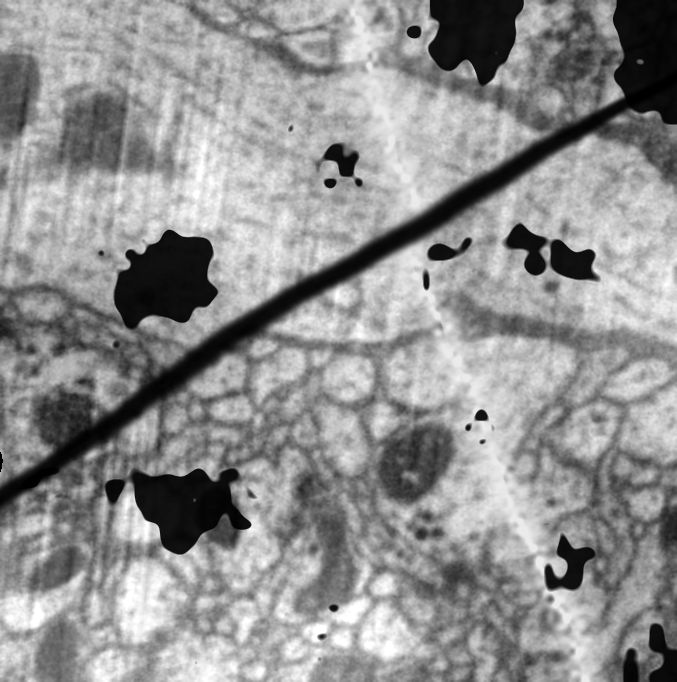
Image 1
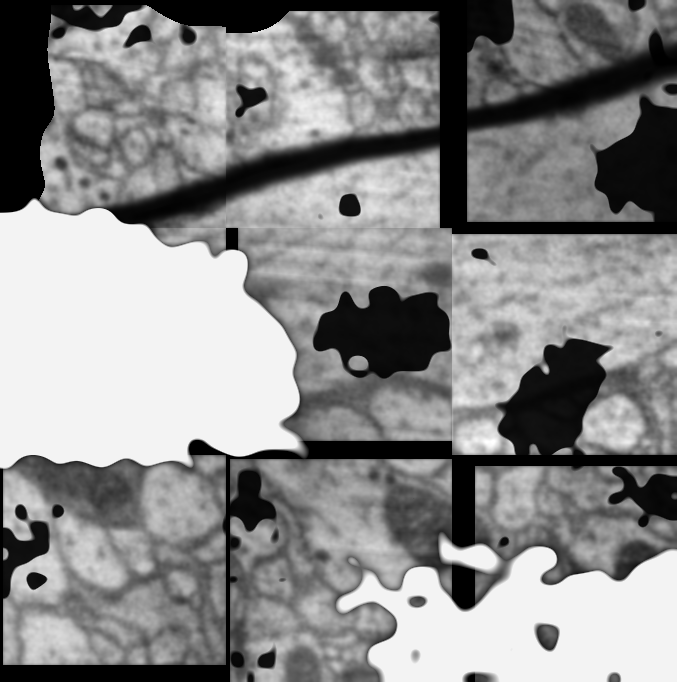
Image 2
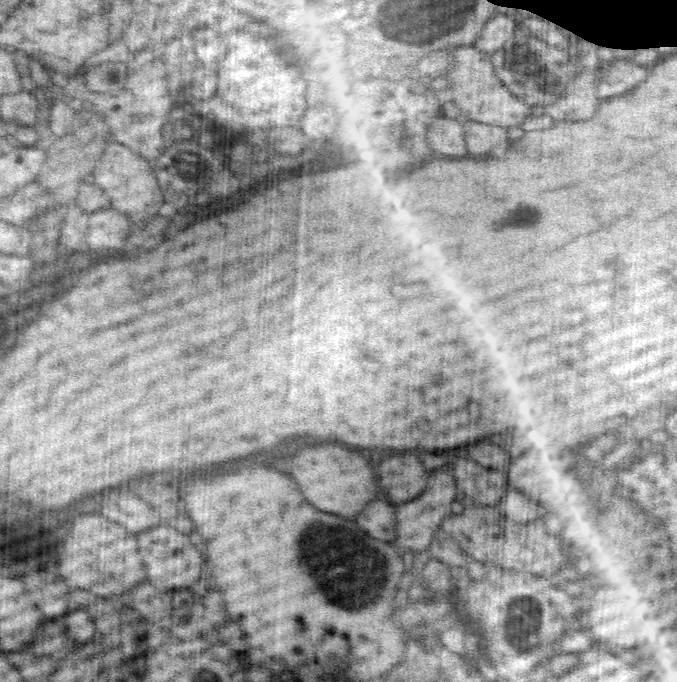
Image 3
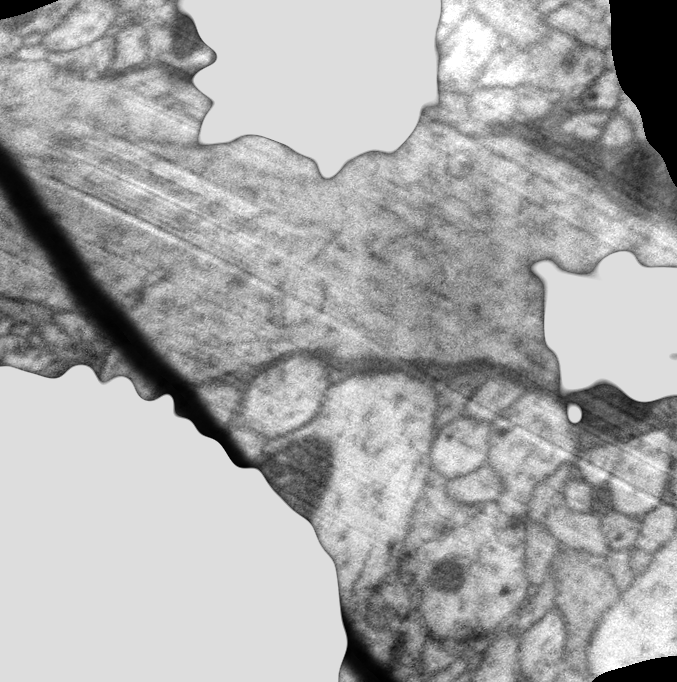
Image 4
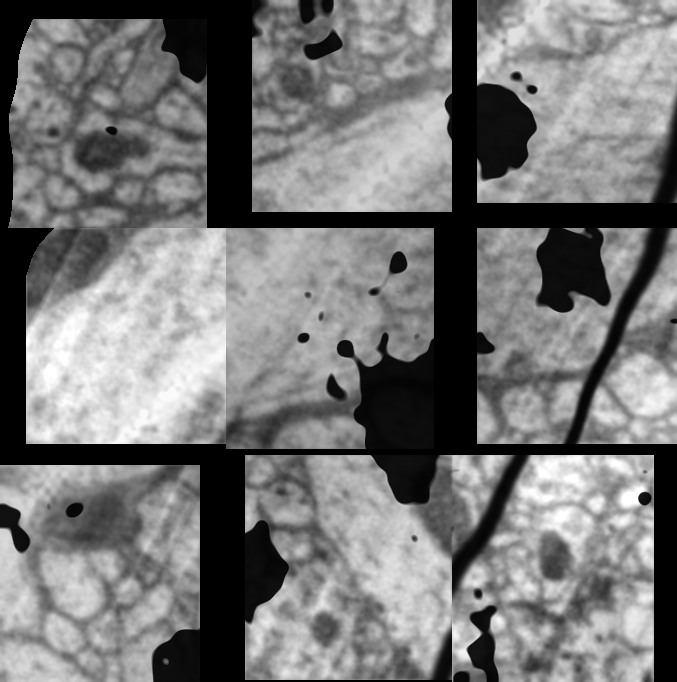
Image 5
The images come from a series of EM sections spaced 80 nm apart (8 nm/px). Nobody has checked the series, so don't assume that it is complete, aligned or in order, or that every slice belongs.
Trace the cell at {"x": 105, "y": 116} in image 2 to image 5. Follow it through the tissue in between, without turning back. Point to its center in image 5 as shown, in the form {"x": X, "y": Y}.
{"x": 65, "y": 62}

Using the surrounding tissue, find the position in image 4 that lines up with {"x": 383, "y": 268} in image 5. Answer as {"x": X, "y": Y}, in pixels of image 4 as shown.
{"x": 287, "y": 238}

